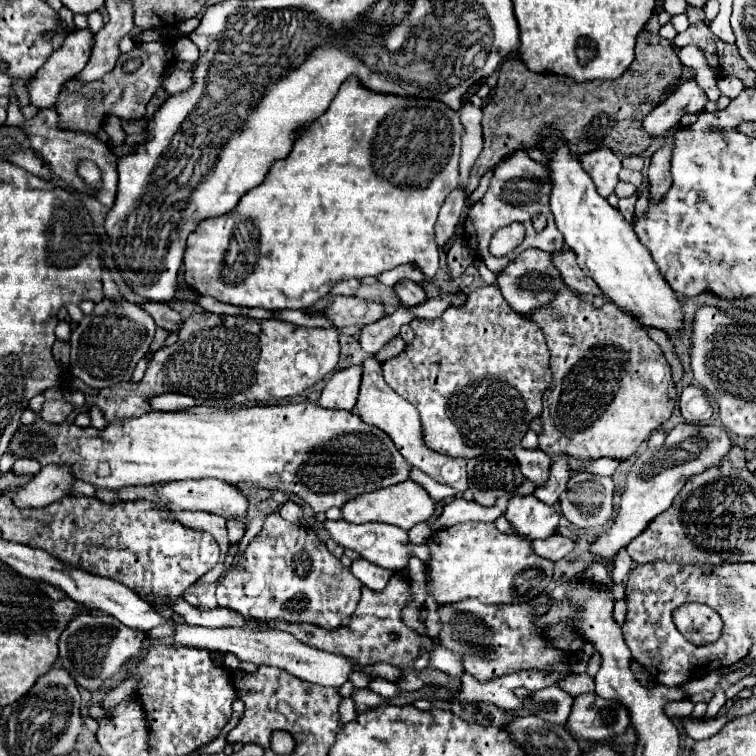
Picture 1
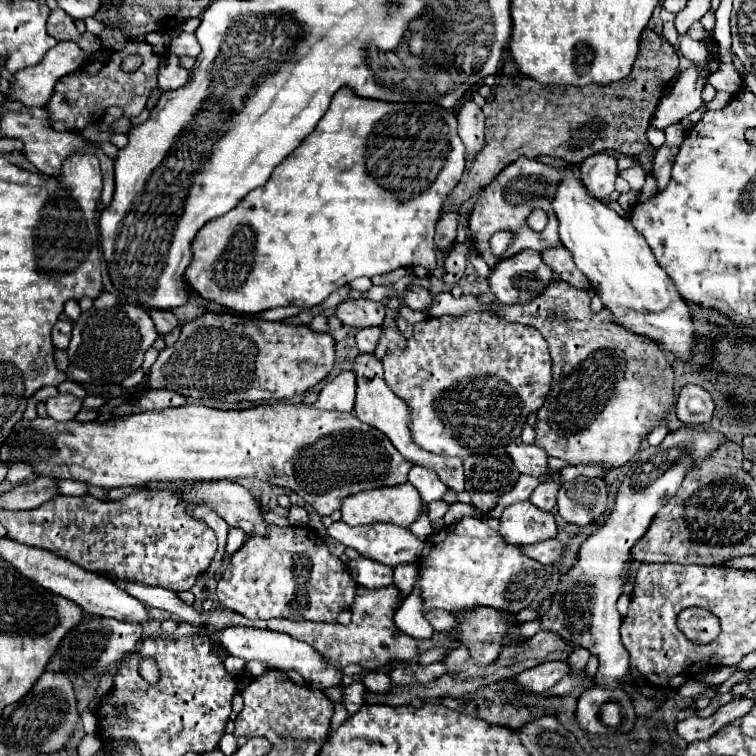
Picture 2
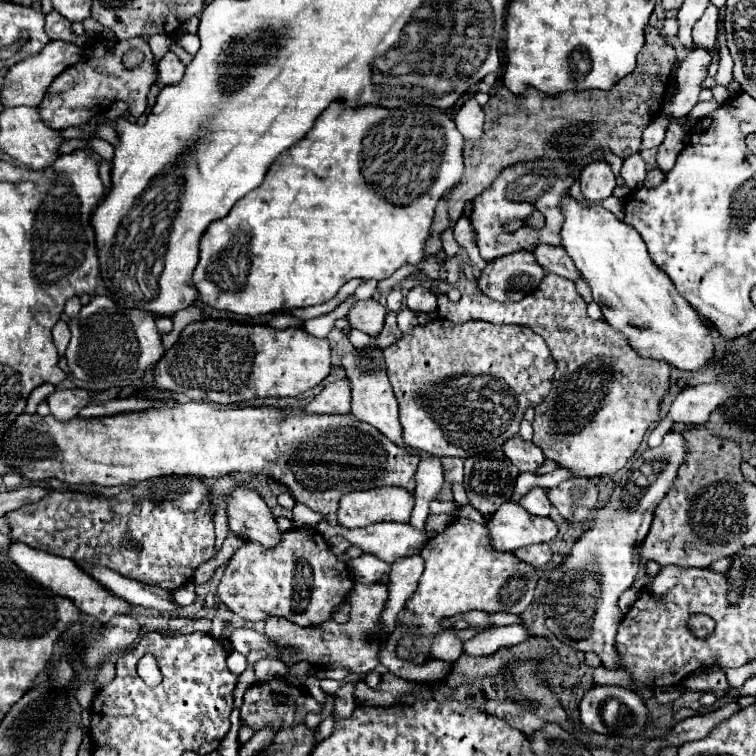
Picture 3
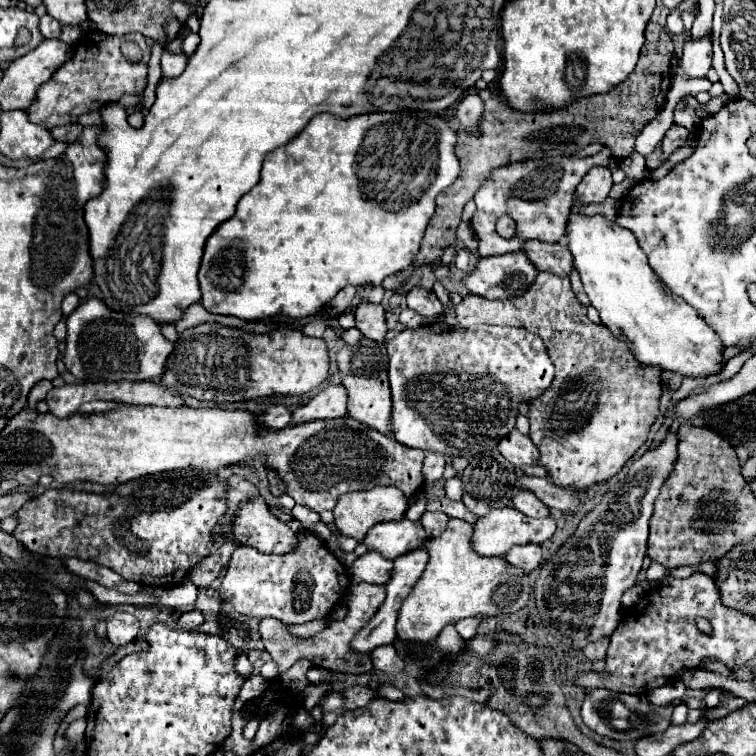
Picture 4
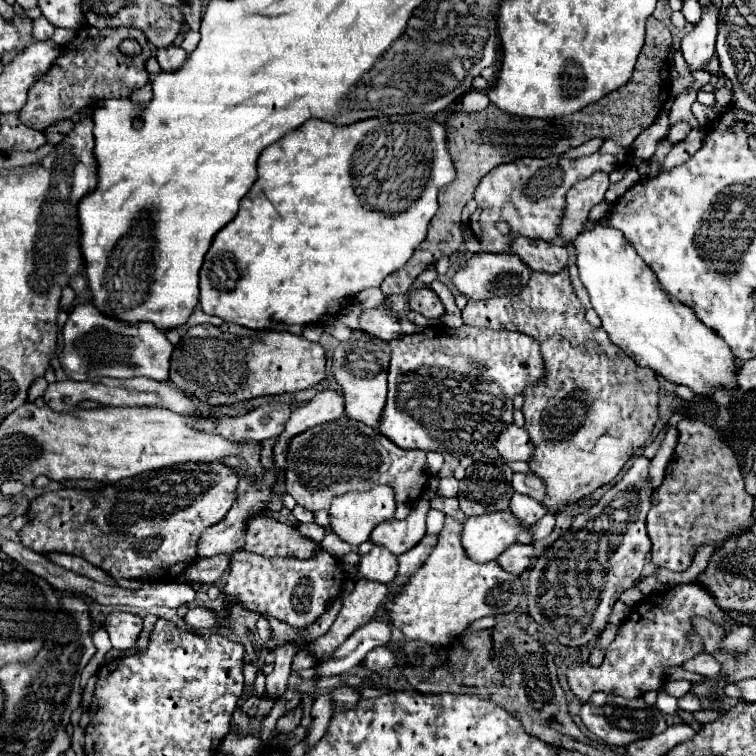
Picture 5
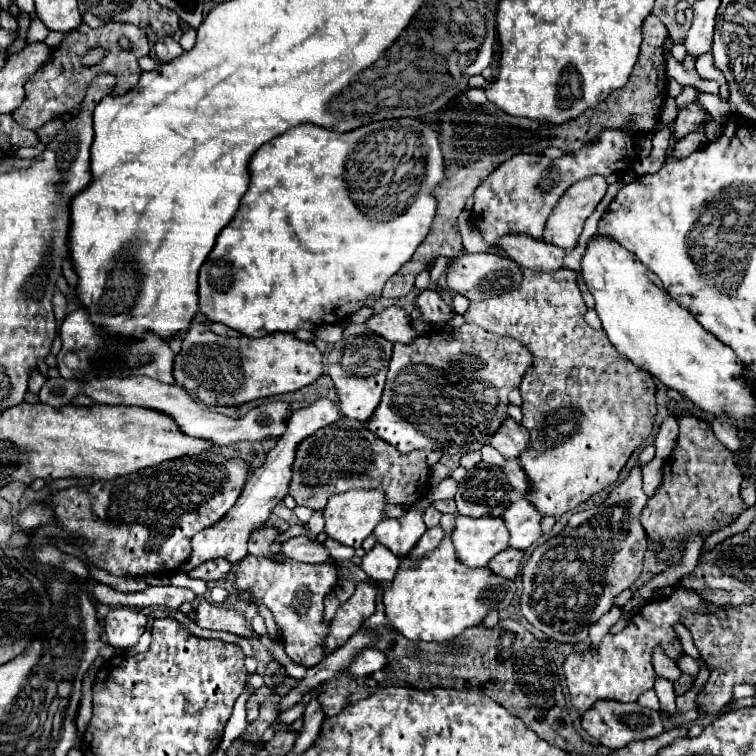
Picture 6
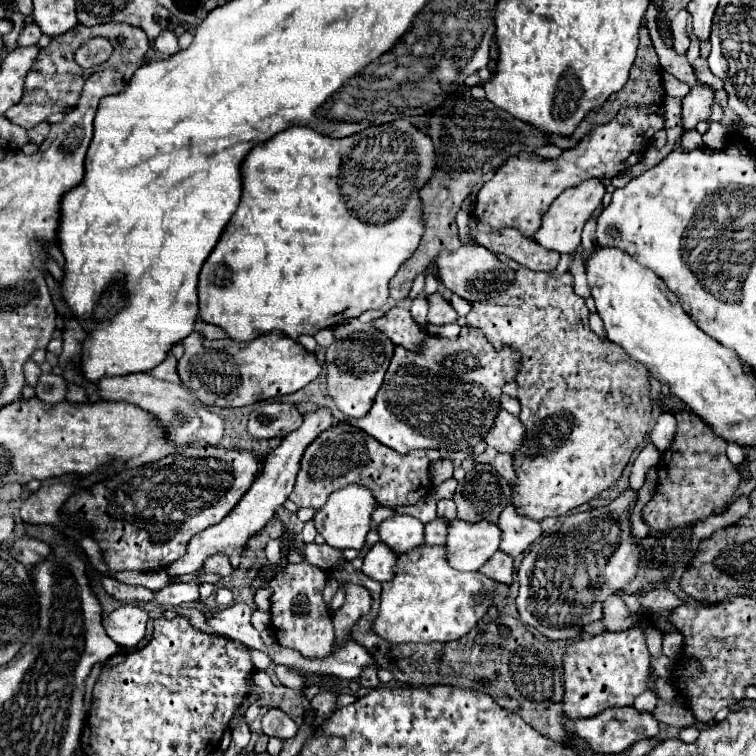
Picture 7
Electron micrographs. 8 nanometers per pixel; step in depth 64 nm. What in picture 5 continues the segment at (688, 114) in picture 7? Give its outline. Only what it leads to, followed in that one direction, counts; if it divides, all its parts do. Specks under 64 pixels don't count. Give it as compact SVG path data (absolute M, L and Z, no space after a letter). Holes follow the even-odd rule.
M678 122L678 124L674 124L674 126L670 126L670 130L668 130L668 144L670 146L676 146L680 140L684 140L686 136L688 136L688 132L690 132L692 128L688 126L688 124L684 124L684 122Z

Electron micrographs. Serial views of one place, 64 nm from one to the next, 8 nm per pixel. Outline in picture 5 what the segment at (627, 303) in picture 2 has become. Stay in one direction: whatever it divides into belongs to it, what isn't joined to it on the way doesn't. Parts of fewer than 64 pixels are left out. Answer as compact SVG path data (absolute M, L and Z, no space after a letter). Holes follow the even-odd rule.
M596 222L592 228L584 228L572 242L574 254L576 254L576 266L580 272L580 280L584 288L588 290L592 308L598 312L602 320L602 328L608 332L610 340L620 346L628 356L640 364L652 368L656 374L664 376L666 380L674 384L684 384L692 388L696 394L710 396L716 388L732 388L736 384L736 368L734 368L734 354L730 352L728 344L716 336L708 326L700 322L700 318L688 308L686 304L680 304L678 300L672 300L664 288L660 288L660 282L656 280L656 274L640 260L640 254L628 240L624 240L624 234L620 230L608 228L600 222Z

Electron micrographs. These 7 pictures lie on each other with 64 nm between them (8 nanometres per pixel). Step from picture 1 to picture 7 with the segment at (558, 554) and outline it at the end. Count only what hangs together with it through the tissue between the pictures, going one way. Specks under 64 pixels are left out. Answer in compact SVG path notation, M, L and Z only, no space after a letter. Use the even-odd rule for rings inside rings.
M496 552L482 568L480 572L484 572L488 578L496 580L496 582L504 582L504 584L512 584L514 580L514 558L508 556L506 552Z

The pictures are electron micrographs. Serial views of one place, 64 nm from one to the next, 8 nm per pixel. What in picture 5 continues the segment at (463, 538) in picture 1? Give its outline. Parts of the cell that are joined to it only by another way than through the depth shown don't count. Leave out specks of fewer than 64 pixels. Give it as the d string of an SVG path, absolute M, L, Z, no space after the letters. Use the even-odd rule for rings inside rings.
M446 518L446 524L440 532L438 544L432 550L430 558L424 562L424 566L406 582L404 590L396 596L386 598L386 606L392 616L392 624L410 640L422 640L428 644L446 644L450 636L458 636L470 622L484 618L484 616L502 616L510 614L518 608L518 602L522 600L522 580L518 576L512 576L510 572L504 572L500 564L488 562L488 564L476 564L474 560L468 560L464 556L464 546L460 544L460 522L454 518Z

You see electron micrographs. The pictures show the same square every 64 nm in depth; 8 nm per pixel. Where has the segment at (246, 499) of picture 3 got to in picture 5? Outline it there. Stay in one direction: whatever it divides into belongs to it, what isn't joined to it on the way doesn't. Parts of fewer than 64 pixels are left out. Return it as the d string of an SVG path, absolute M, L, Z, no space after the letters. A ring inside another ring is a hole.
M254 516L244 528L244 542L250 552L260 556L296 556L310 558L314 552L312 540L304 538L294 526L282 524L270 516Z

